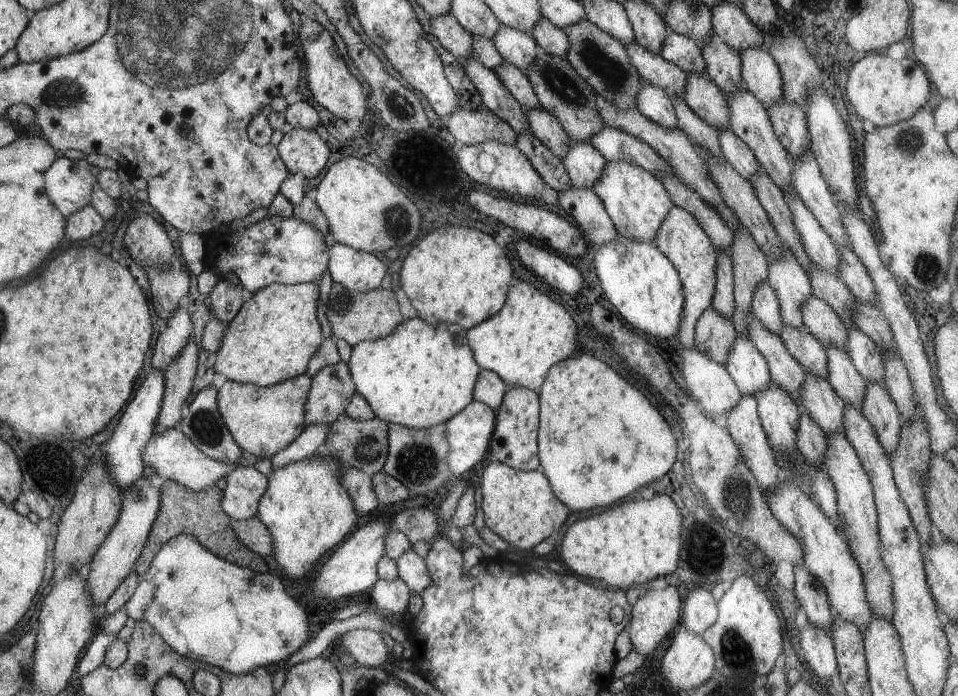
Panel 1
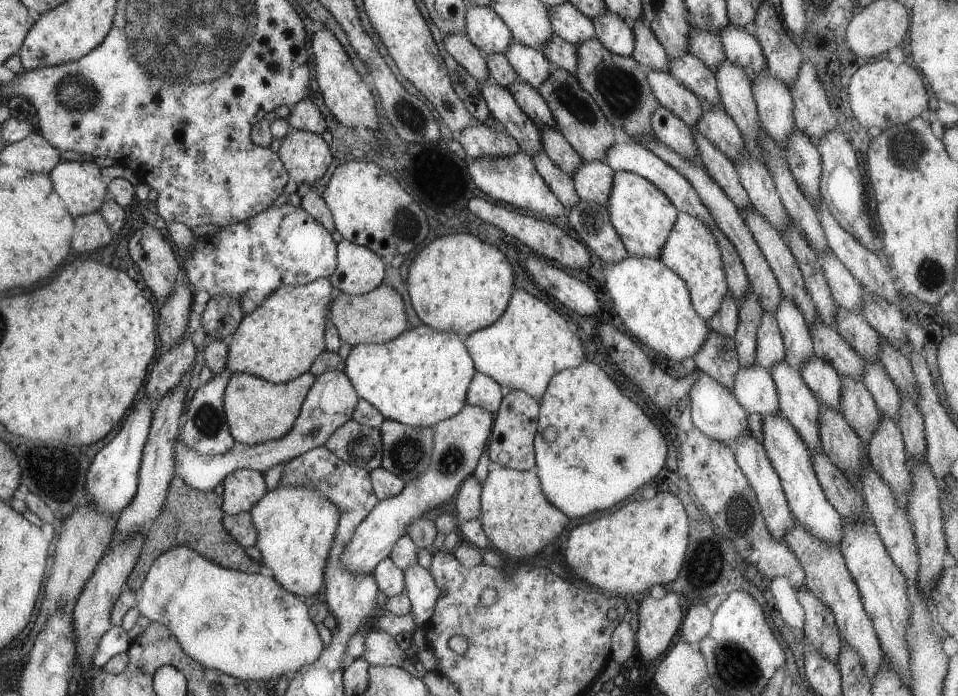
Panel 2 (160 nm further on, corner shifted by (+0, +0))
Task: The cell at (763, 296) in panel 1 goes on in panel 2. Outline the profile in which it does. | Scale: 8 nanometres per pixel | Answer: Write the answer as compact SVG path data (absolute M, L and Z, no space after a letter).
M765 313L757 330L757 353L755 356L755 364L770 372L775 364L782 363L784 360L785 346L780 329L778 328L778 323L775 321L774 316Z

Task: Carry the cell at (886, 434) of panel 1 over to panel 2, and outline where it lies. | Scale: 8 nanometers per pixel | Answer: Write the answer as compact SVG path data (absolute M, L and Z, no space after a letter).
M881 415L877 431L866 445L869 462L890 490L894 494L908 494L911 470L906 464L905 444L896 421Z

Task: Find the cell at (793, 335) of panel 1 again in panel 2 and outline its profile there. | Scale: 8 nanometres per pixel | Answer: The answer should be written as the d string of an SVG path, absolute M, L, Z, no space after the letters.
M814 356L801 366L800 374L822 405L839 411L842 392L841 376L830 363L825 363Z

